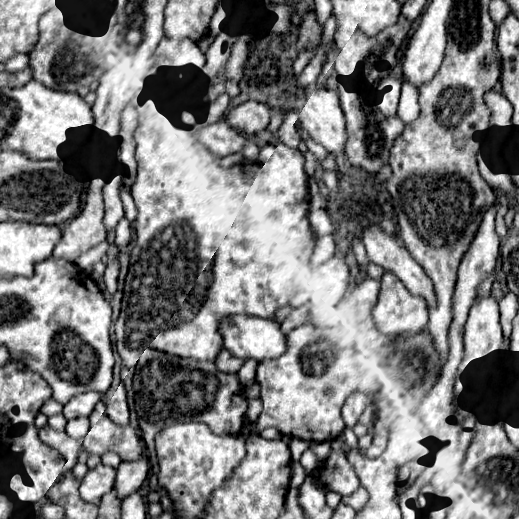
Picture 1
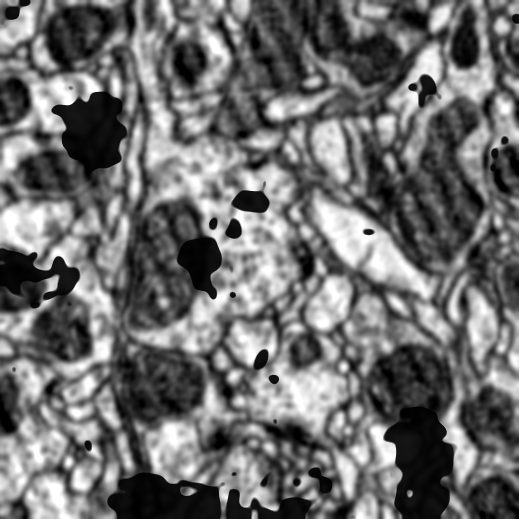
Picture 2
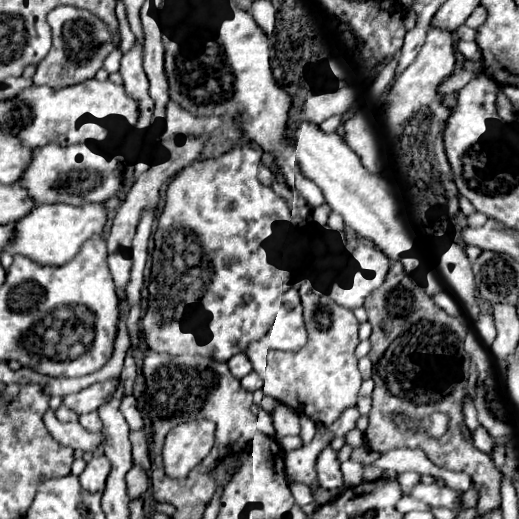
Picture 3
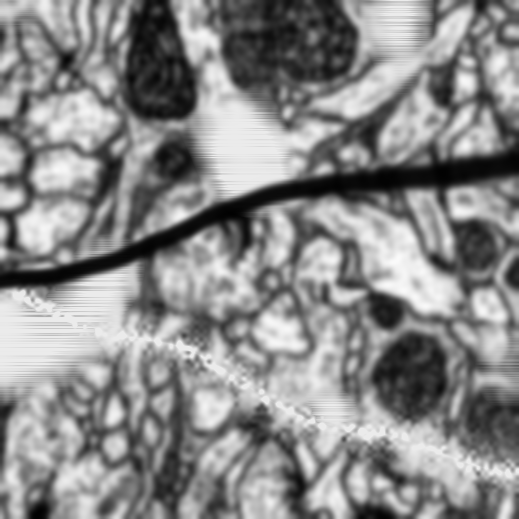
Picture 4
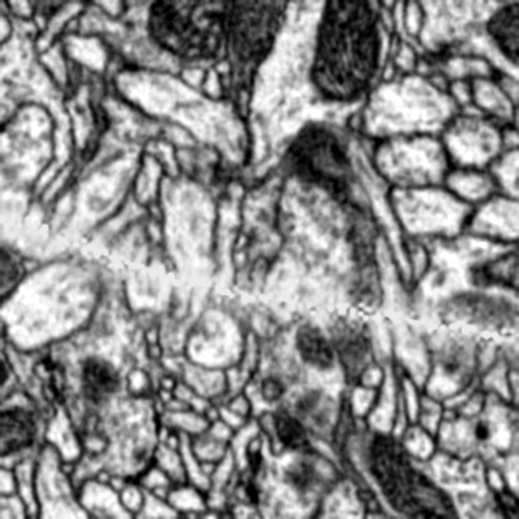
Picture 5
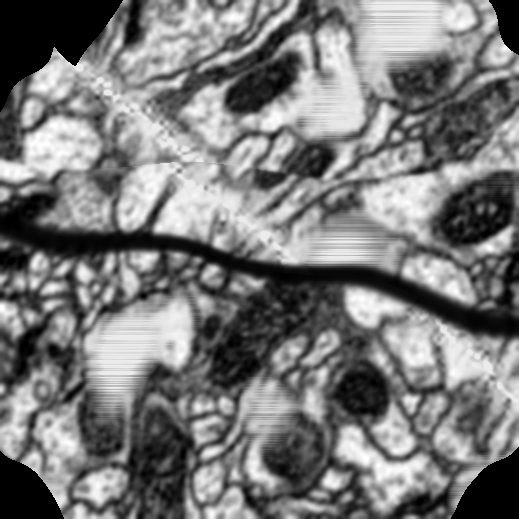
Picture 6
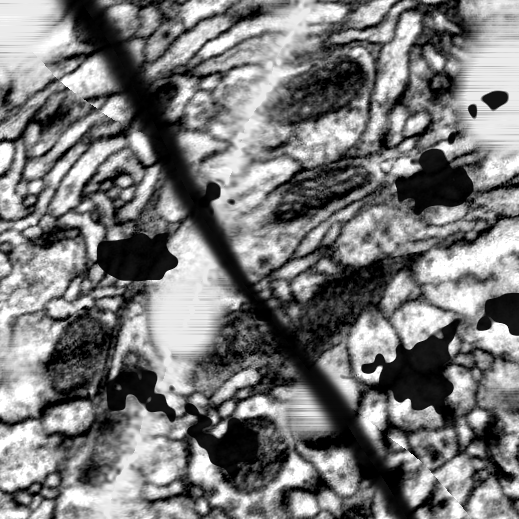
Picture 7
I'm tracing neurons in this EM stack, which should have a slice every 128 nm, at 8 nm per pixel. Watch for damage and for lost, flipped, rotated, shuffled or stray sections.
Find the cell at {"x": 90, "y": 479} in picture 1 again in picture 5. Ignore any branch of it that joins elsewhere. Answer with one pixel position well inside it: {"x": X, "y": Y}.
{"x": 417, "y": 444}

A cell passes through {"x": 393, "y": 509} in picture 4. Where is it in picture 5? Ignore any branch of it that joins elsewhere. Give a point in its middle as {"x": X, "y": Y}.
{"x": 153, "y": 477}

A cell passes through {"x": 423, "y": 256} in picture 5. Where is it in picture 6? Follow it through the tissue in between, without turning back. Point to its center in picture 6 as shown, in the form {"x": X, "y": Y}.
{"x": 328, "y": 340}

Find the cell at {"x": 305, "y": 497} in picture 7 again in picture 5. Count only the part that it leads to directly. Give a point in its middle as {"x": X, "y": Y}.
{"x": 485, "y": 357}

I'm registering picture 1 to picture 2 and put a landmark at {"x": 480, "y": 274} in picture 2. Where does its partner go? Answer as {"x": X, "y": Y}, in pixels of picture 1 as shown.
{"x": 482, "y": 254}

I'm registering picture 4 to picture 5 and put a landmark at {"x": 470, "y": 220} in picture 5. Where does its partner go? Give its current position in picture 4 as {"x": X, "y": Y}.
{"x": 31, "y": 228}

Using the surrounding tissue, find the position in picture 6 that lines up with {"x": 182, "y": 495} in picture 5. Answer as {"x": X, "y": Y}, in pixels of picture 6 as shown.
{"x": 14, "y": 328}

